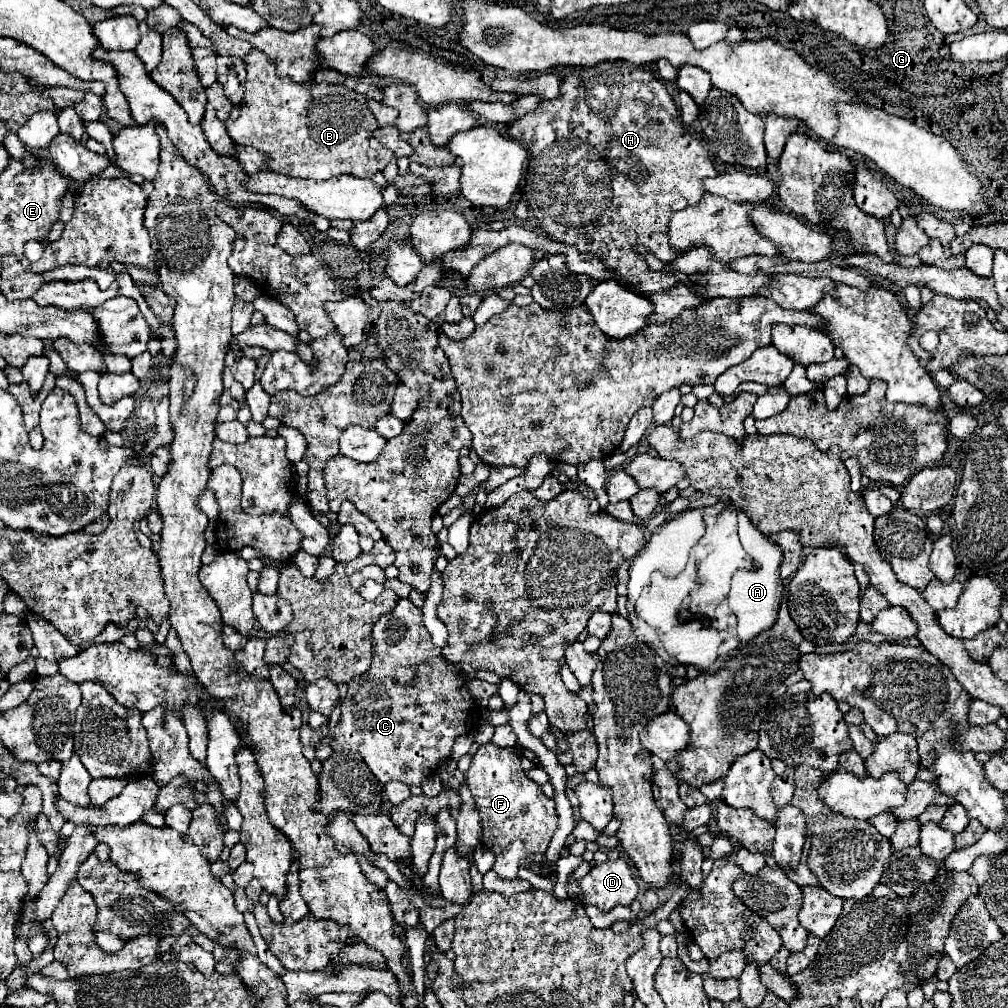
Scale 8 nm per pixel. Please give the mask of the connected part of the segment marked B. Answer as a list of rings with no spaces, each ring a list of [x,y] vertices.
[[[253,48],[245,58],[247,66],[247,82],[245,82],[245,96],[239,106],[241,114],[237,120],[227,120],[227,132],[229,136],[241,144],[241,146],[253,146],[257,150],[263,150],[267,156],[273,158],[269,162],[273,172],[297,176],[297,178],[331,178],[337,174],[353,174],[361,178],[371,178],[375,172],[381,172],[389,162],[395,162],[397,156],[381,146],[373,138],[373,130],[379,128],[377,120],[373,118],[373,112],[367,106],[367,98],[363,94],[357,94],[341,84],[297,84],[291,78],[277,76],[277,68],[273,66],[273,60],[267,54],[261,54],[261,50]]]

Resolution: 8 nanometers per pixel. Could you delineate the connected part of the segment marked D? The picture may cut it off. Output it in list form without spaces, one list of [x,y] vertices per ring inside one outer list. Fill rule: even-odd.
[[[623,858],[595,864],[589,874],[581,878],[581,888],[583,902],[595,904],[601,910],[611,910],[615,904],[629,906],[639,894],[633,870]]]

